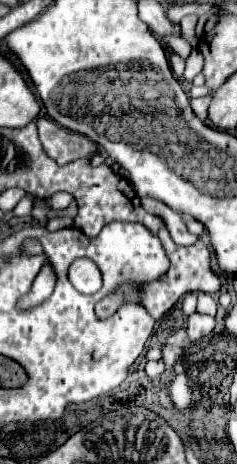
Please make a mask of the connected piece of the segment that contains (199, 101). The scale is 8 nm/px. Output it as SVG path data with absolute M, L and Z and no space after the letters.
M202 96L202 98L192 98L192 110L194 114L206 122L206 116L208 116L208 104L210 104L210 98L208 96Z

